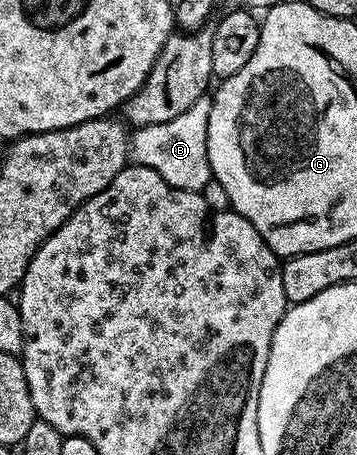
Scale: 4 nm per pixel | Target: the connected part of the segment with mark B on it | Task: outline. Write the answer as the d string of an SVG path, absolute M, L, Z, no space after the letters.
M205 95L201 99L197 99L197 103L193 103L193 107L189 107L189 111L177 115L177 119L169 119L169 123L157 123L135 129L129 137L130 160L136 165L144 165L153 171L157 171L157 175L161 175L161 179L165 179L165 183L169 183L173 187L202 191L205 183L213 180L209 155L207 154L207 132L209 131L211 102L212 98Z

